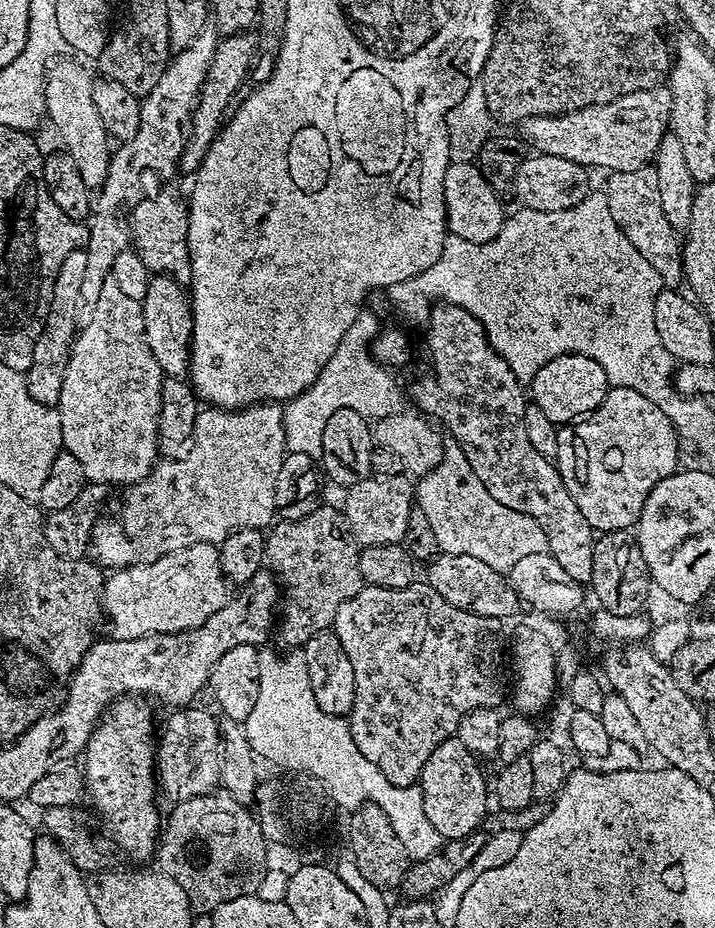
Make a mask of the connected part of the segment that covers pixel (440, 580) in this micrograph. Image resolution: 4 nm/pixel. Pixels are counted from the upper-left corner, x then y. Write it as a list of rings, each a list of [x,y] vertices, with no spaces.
[[[439,553],[427,565],[426,582],[452,606],[495,620],[512,617],[522,606],[511,581],[496,568],[470,554]]]

